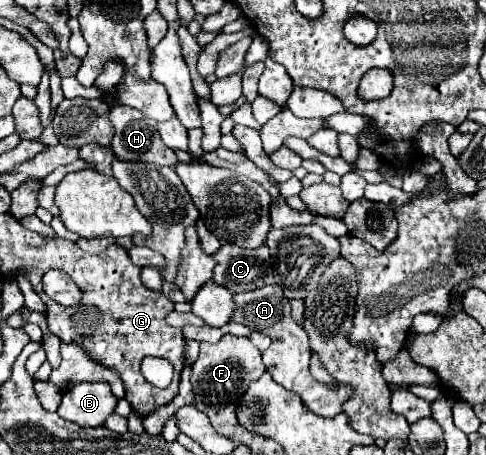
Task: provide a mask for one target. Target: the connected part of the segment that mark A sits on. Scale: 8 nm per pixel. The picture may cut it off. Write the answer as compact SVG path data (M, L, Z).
M266 285L248 293L236 293L234 295L236 301L236 313L234 313L234 321L248 325L252 331L260 331L266 333L272 339L272 345L262 353L262 361L266 365L266 369L270 371L270 375L274 377L274 381L282 387L286 387L288 391L294 391L302 397L304 405L308 405L308 409L312 409L318 415L340 415L342 405L354 395L354 389L350 385L328 385L322 381L316 381L310 371L308 371L308 363L310 363L310 347L308 347L308 337L306 331L290 317L290 301L284 297L284 291L278 285Z

